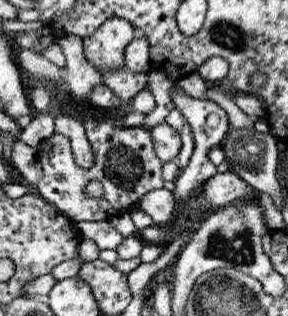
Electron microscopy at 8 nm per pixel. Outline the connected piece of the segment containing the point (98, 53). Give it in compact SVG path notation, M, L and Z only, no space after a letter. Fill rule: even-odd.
M108 18L94 32L81 38L82 57L100 76L111 69L123 68L123 53L133 40L133 26L124 18Z

